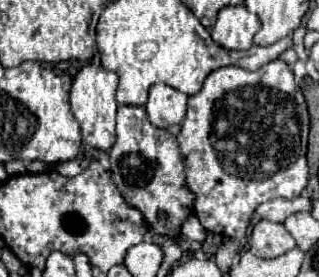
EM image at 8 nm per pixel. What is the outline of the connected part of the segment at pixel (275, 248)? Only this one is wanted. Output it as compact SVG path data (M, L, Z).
M270 220L256 222L250 238L248 238L250 252L260 258L276 258L286 254L296 246L290 232L284 228L284 224L276 224Z

